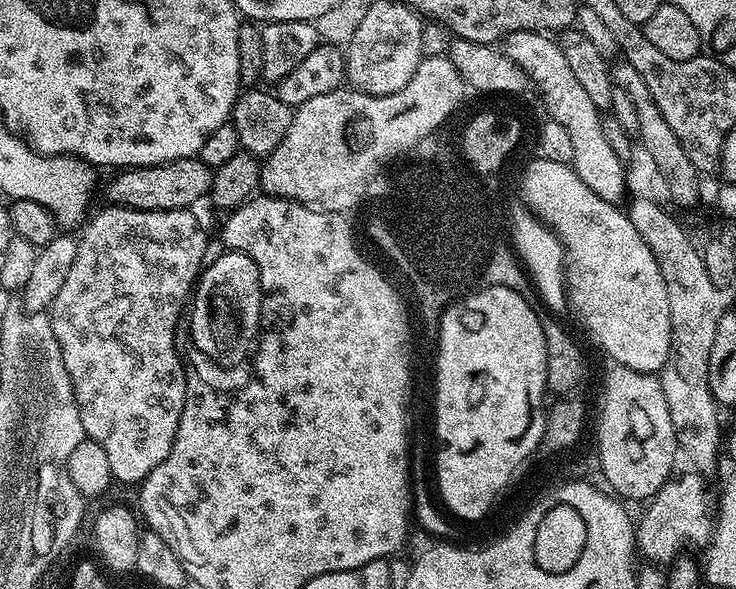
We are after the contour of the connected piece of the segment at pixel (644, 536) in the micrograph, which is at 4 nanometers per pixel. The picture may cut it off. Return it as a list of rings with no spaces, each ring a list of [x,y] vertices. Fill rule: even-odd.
[[[687,470],[679,476],[673,475],[664,483],[656,495],[647,501],[644,513],[635,525],[636,546],[641,557],[656,564],[671,565],[672,561],[685,555],[688,548],[703,549],[712,539],[714,527],[714,496],[708,493],[708,484],[703,475]]]

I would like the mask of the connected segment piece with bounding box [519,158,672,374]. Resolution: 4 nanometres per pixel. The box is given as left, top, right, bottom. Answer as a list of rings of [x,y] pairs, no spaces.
[[[539,158],[524,168],[519,191],[528,208],[544,224],[555,232],[564,245],[564,274],[571,307],[576,308],[588,332],[600,343],[600,348],[619,367],[639,372],[659,373],[672,355],[672,323],[670,322],[670,298],[666,294],[666,282],[662,282],[662,270],[650,254],[650,246],[642,242],[642,234],[634,230],[627,211],[623,207],[598,198],[571,164],[550,162]]]

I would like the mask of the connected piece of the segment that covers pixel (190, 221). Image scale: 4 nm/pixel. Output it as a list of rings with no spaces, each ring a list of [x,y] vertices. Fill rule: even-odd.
[[[104,206],[104,209],[93,215],[83,225],[82,233],[76,241],[77,257],[66,275],[62,288],[53,298],[50,307],[54,336],[58,338],[62,350],[62,362],[66,362],[66,370],[70,374],[70,382],[74,386],[74,394],[78,402],[78,410],[82,414],[82,426],[85,437],[93,440],[106,450],[109,458],[113,481],[121,480],[124,484],[139,485],[170,454],[170,446],[174,446],[174,438],[178,434],[178,422],[186,411],[184,399],[190,396],[190,380],[186,375],[186,364],[180,361],[176,353],[176,323],[180,320],[180,311],[185,311],[194,285],[206,264],[206,253],[210,243],[209,237],[204,237],[200,224],[196,221],[195,211],[179,208],[178,210],[134,210],[123,206]]]

